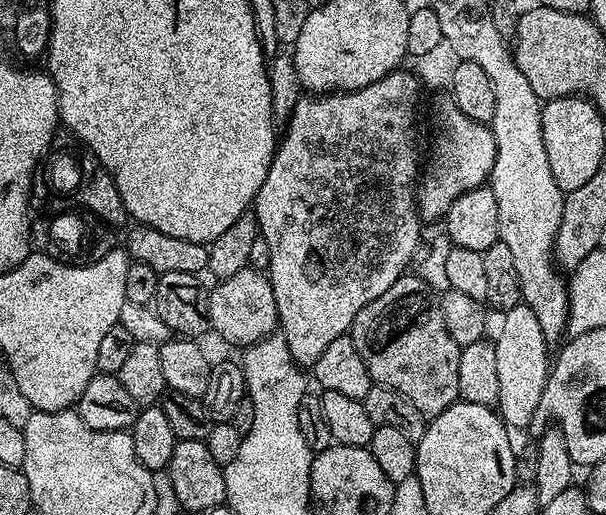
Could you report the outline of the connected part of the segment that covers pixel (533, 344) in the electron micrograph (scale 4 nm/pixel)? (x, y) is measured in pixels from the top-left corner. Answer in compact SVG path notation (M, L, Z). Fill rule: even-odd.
M520 301L513 309L502 312L501 319L503 324L499 327L499 336L493 339L497 353L497 382L501 384L497 414L508 428L527 429L545 393L549 344L545 341L545 333L541 333L537 313L533 313L526 303Z

